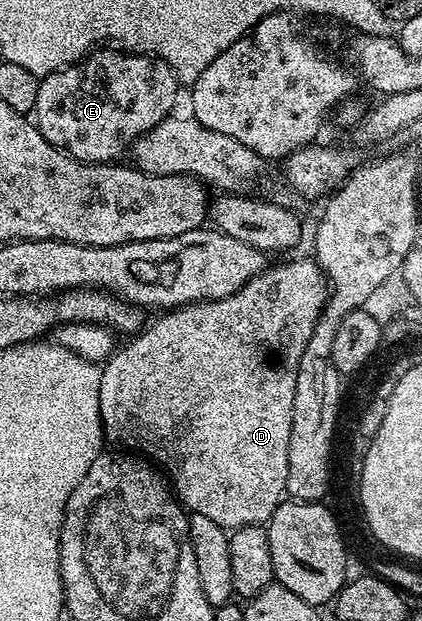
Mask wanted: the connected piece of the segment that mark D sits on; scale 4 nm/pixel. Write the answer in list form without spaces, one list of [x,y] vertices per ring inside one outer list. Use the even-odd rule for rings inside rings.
[[[314,258],[295,259],[292,263],[268,266],[229,297],[188,303],[186,307],[177,307],[160,314],[163,316],[156,323],[148,322],[142,331],[127,341],[124,347],[122,344],[111,358],[102,364],[99,408],[106,442],[120,443],[123,446],[120,448],[130,449],[132,452],[140,451],[135,453],[140,456],[148,455],[143,456],[148,460],[159,459],[158,466],[165,472],[174,494],[191,515],[210,517],[224,529],[266,524],[282,501],[289,477],[289,433],[293,425],[293,393],[297,389],[297,365],[301,361],[301,353],[305,353],[305,345],[309,345],[309,337],[313,337],[313,327],[317,325],[323,307],[327,304],[328,290],[327,276]]]

